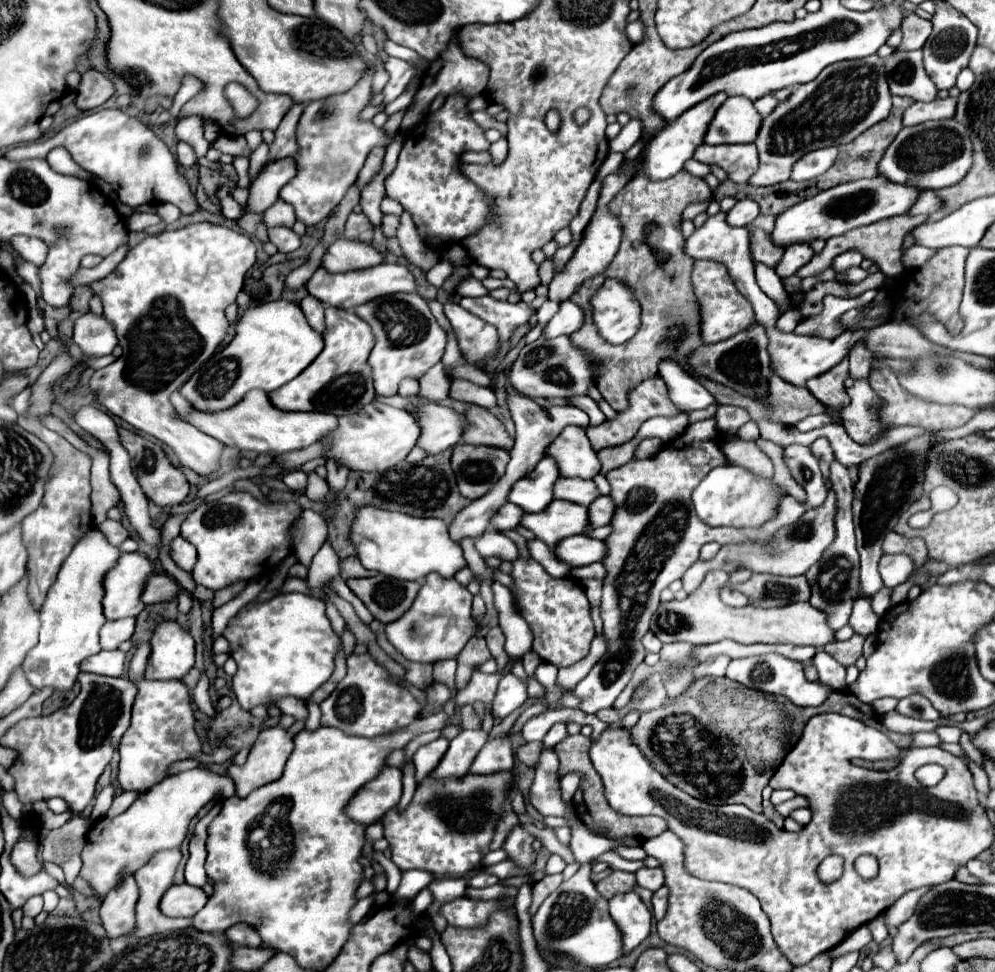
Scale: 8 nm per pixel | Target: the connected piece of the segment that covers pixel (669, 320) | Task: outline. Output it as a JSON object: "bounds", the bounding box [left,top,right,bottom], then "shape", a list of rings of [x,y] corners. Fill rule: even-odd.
{"bounds":[570,170,712,412],"shape":[[[680,170],[676,176],[652,182],[646,180],[644,174],[636,174],[634,180],[622,188],[622,192],[608,204],[608,210],[622,222],[622,242],[616,258],[610,262],[606,272],[586,280],[582,288],[572,294],[572,302],[584,310],[584,324],[576,330],[570,340],[594,356],[600,362],[596,388],[604,396],[604,400],[618,412],[626,410],[628,394],[634,386],[650,376],[658,376],[658,364],[662,360],[674,360],[680,368],[688,368],[690,354],[700,348],[702,332],[700,332],[700,304],[694,296],[690,272],[694,260],[684,252],[684,236],[682,236],[682,212],[690,202],[708,200],[712,190],[702,178]],[[616,276],[626,280],[636,292],[636,298],[642,304],[642,326],[624,344],[604,344],[600,338],[592,318],[590,318],[590,296],[602,286],[604,278]]]}

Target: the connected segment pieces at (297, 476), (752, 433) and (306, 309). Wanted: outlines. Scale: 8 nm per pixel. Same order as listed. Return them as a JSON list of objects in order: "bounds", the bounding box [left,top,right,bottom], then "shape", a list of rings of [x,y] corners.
[{"bounds":[282,470,306,490],"shape":[[[288,470],[282,476],[282,482],[290,488],[290,490],[304,490],[306,488],[306,474],[302,470]]]},{"bounds":[736,422,758,440],"shape":[[[746,422],[740,430],[738,430],[738,434],[736,434],[740,440],[756,440],[758,438],[758,426],[756,426],[756,422]]]},{"bounds":[300,296,324,332],"shape":[[[306,296],[300,302],[300,308],[308,320],[308,324],[316,330],[322,332],[324,330],[324,304],[320,300],[316,300],[314,296]]]}]

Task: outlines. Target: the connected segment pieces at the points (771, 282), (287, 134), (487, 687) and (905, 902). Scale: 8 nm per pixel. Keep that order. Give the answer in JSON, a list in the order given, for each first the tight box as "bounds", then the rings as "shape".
[{"bounds":[756,262,788,310],"shape":[[[756,262],[756,280],[758,280],[758,286],[760,286],[782,310],[788,308],[788,296],[786,296],[784,284],[782,284],[782,278],[780,278],[772,268]]]},{"bounds":[270,104,304,160],"shape":[[[294,104],[284,116],[282,124],[276,130],[276,140],[270,144],[270,160],[282,160],[296,152],[296,124],[304,112],[304,104]]]},{"bounds":[456,658,512,732],"shape":[[[508,658],[508,664],[502,672],[496,674],[484,674],[478,668],[472,672],[472,678],[468,682],[468,686],[456,694],[456,704],[472,704],[476,700],[486,704],[486,711],[483,715],[482,728],[490,732],[493,728],[492,716],[492,698],[496,694],[496,686],[500,682],[502,676],[506,676],[508,672],[512,672],[512,658]]]},{"bounds":[882,888,928,938],"shape":[[[920,888],[920,890],[912,890],[912,892],[908,892],[908,894],[904,894],[902,898],[898,898],[898,900],[894,902],[894,906],[890,906],[890,908],[882,914],[884,920],[886,920],[886,928],[888,928],[888,936],[890,936],[890,938],[894,938],[898,926],[912,916],[912,912],[914,912],[914,908],[916,908],[916,902],[920,900],[920,896],[922,896],[926,890],[928,890],[928,888]]]}]

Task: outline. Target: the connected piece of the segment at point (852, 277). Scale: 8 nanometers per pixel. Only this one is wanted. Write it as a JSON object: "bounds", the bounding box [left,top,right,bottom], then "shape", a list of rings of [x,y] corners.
{"bounds":[844,264,878,283],"shape":[[[873,264],[870,269],[864,270],[860,266],[848,269],[844,273],[844,280],[847,283],[858,283],[865,279],[869,274],[877,272],[878,266]]]}

